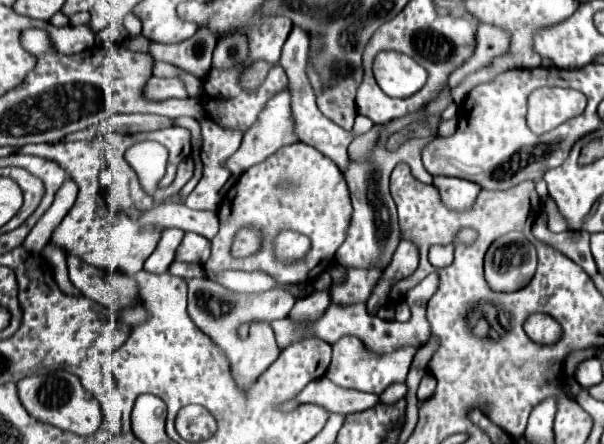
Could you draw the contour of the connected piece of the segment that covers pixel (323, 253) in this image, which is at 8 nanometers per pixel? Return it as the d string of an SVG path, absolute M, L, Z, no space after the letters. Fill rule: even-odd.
M302 142L280 148L274 158L266 158L264 162L248 168L223 198L219 211L219 232L212 240L212 260L204 264L206 270L264 270L280 282L290 282L290 274L298 268L296 264L280 264L272 258L272 238L276 232L290 228L306 234L312 240L312 248L304 260L300 260L300 284L312 282L320 276L328 264L334 260L340 242L344 242L348 234L348 222L352 216L352 202L346 188L346 180L342 178L338 166L320 154L316 148ZM292 178L292 186L284 190L282 182ZM242 228L254 228L262 234L262 248L250 258L232 258L232 238Z

